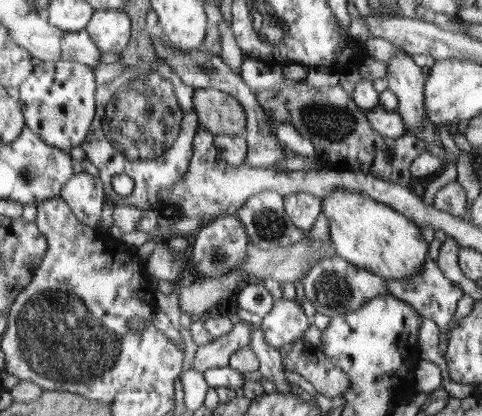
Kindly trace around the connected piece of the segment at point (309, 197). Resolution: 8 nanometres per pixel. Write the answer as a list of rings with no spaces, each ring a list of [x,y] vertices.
[[[309,192],[285,195],[284,204],[291,220],[303,231],[311,231],[323,212],[322,198]]]

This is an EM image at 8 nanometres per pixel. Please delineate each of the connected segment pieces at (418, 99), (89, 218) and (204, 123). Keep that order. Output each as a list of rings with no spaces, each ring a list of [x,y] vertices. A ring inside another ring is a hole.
[[[395,47],[399,51],[395,53],[395,56],[389,63],[385,63],[385,77],[388,82],[386,89],[394,92],[395,96],[398,97],[398,106],[395,108],[395,111],[402,117],[403,123],[408,127],[407,131],[422,140],[422,142],[425,142],[426,150],[445,164],[447,152],[445,152],[441,145],[437,144],[437,132],[432,122],[426,117],[426,110],[424,109],[424,87],[426,78],[423,78],[420,67],[413,63],[411,55],[404,52],[401,48]]]
[[[85,171],[75,173],[63,187],[61,196],[70,204],[72,211],[86,225],[97,228],[103,216],[106,190],[100,176]]]
[[[196,89],[194,107],[200,118],[200,126],[214,135],[243,134],[248,125],[243,105],[228,89]]]

